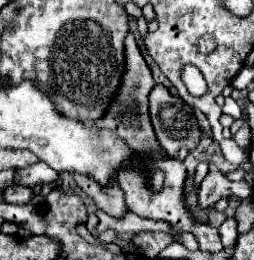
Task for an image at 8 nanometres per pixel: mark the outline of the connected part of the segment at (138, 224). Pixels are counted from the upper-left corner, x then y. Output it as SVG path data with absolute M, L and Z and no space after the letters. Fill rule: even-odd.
M96 210L96 216L100 220L98 232L104 232L106 228L114 228L118 234L116 242L126 242L126 234L136 234L136 232L170 232L172 226L162 220L152 220L152 218L140 218L134 212L126 210L122 218L112 218L104 210Z

